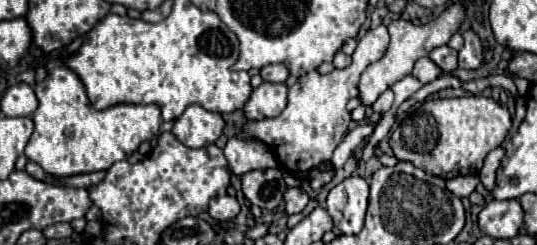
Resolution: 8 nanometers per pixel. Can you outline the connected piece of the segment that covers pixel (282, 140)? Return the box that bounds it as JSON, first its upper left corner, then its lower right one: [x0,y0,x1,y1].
[241,25,389,189]

